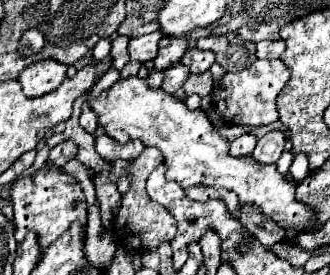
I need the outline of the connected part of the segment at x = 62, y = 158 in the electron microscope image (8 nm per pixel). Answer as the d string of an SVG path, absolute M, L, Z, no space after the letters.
M65 140L65 142L61 142L59 146L55 146L55 148L51 150L47 162L55 164L55 166L63 166L63 164L67 164L69 160L73 160L75 156L77 156L77 144L71 142L71 140Z

